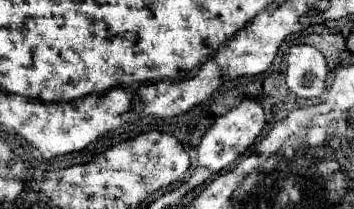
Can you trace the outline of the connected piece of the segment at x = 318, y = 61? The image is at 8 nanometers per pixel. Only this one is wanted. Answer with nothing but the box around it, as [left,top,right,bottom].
[285,46,327,98]

